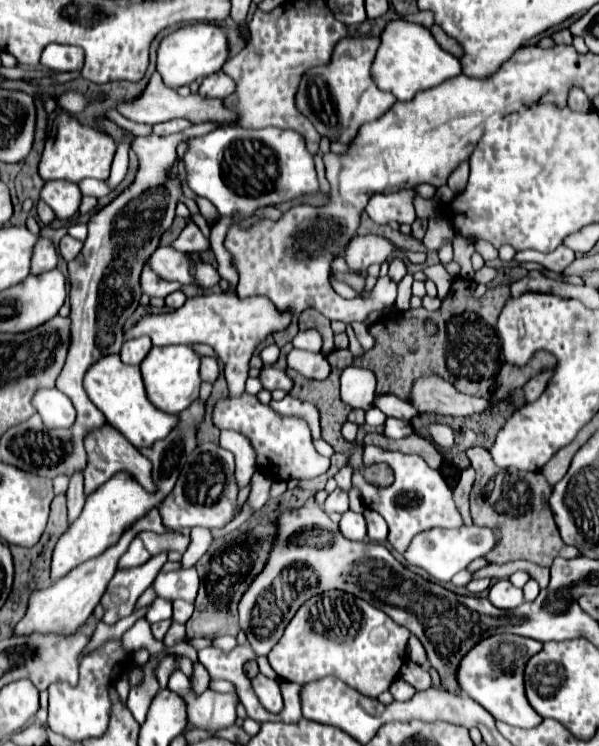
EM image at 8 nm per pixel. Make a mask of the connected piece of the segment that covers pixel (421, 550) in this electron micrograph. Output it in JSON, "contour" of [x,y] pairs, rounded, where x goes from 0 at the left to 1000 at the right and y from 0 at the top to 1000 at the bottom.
{"contour":[[[725,706],[715,712],[698,714],[688,728],[681,731],[681,736],[674,739],[674,749],[684,757],[705,760],[708,765],[715,765],[725,776],[731,779],[751,779],[758,773],[758,768],[778,763],[778,757],[805,744],[811,744],[825,731],[828,731],[828,717],[811,709],[811,706],[761,706],[761,709],[738,709],[738,706]]]}

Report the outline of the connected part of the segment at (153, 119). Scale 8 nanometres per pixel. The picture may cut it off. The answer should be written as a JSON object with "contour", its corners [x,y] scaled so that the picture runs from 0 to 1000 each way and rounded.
{"contour":[[[254,98],[254,103],[247,106],[244,119],[224,133],[224,135],[204,135],[197,138],[197,151],[204,151],[207,157],[230,162],[230,165],[247,165],[247,168],[260,168],[260,165],[274,165],[284,160],[314,160],[317,165],[337,165],[337,162],[387,162],[391,151],[384,151],[381,146],[374,146],[367,133],[341,133],[334,127],[314,127],[314,130],[301,130],[294,119],[284,119],[270,111],[264,98]]]}

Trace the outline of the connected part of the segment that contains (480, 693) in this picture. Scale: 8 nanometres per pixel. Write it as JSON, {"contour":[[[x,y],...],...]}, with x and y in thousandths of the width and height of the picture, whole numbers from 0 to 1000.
{"contour":[[[821,851],[795,862],[771,883],[761,899],[761,913],[775,929],[781,929],[795,942],[801,942],[825,964],[861,972],[861,975],[895,975],[905,961],[885,948],[875,929],[875,894],[888,878],[905,870],[902,859],[868,854],[868,851]]]}

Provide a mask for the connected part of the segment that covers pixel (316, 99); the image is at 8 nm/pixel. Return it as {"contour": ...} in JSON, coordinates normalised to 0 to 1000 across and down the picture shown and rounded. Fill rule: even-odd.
{"contour":[[[611,47],[608,52],[574,50],[561,58],[544,87],[521,90],[504,101],[494,125],[494,141],[501,151],[521,162],[534,181],[581,194],[591,186],[601,165],[631,160],[661,135],[654,125],[634,122],[618,103],[618,87],[631,60],[634,52],[628,47]]]}

